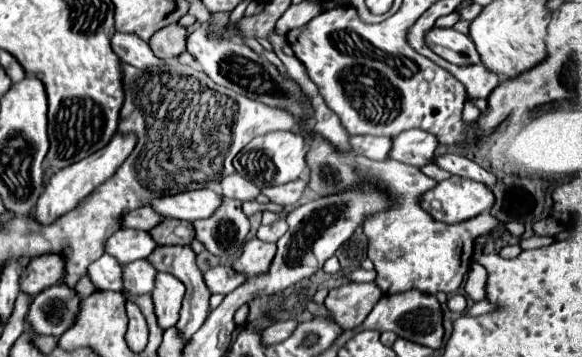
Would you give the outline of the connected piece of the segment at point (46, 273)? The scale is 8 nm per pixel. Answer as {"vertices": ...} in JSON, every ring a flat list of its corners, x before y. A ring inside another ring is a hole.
{"vertices":[[41,255,29,261,19,275,19,291,35,297,45,287,55,285,63,277,63,259,59,255]]}

